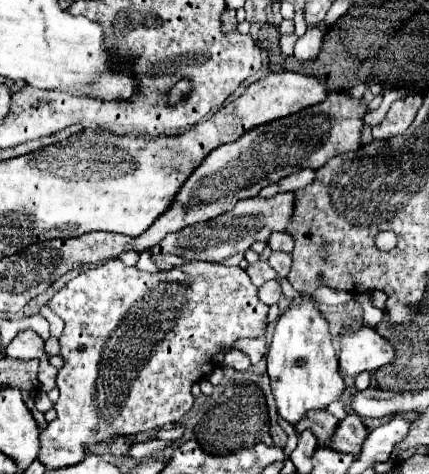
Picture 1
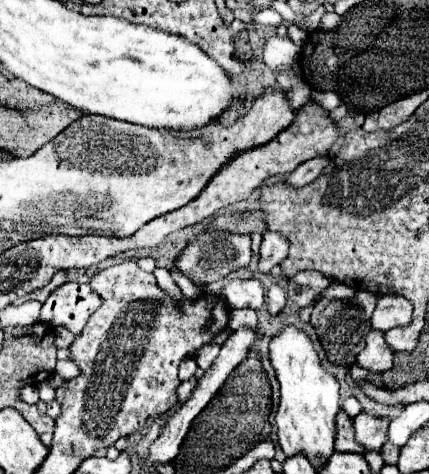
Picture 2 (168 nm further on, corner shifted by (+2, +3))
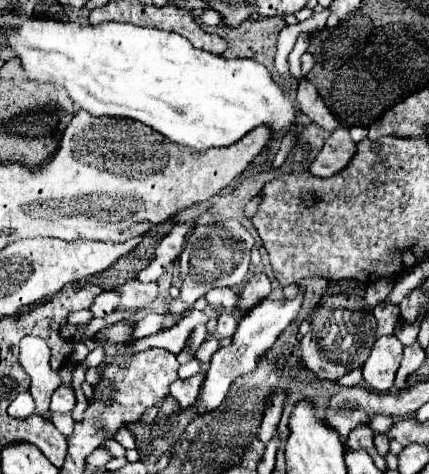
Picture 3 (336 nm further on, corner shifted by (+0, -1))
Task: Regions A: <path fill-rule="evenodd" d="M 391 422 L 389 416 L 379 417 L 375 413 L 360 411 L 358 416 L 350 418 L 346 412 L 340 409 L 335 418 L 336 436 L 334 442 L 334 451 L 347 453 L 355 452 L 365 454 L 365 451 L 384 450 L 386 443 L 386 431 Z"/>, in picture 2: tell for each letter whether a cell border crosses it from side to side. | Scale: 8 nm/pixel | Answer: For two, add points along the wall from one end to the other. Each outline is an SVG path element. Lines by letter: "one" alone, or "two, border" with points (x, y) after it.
A: two, border (353, 418), (351, 420), (352, 435), (364, 451)

